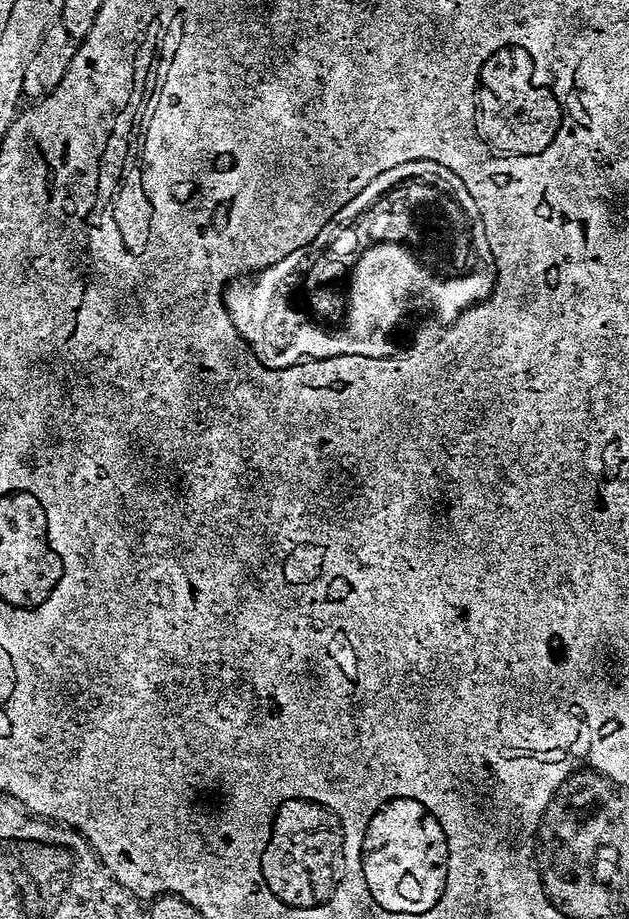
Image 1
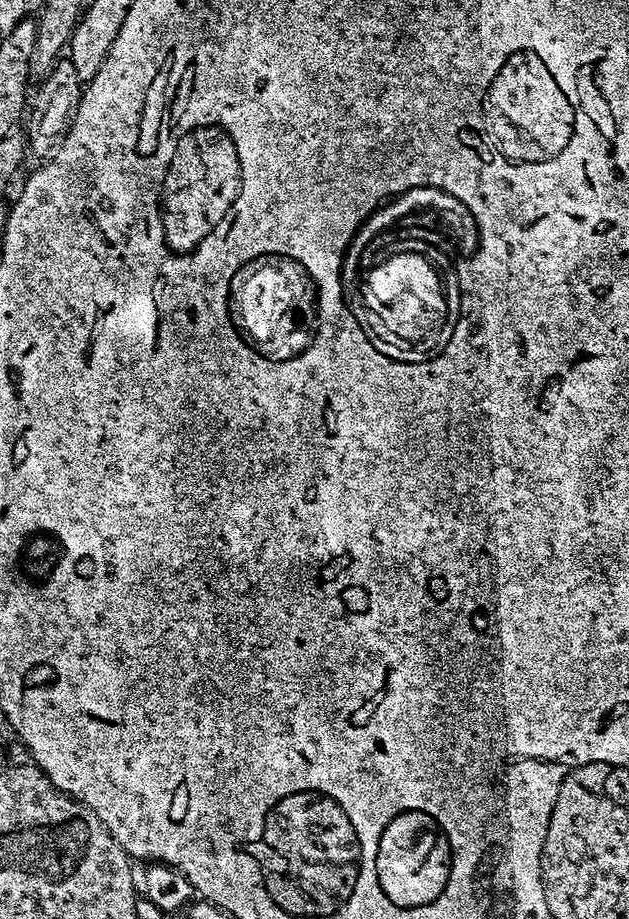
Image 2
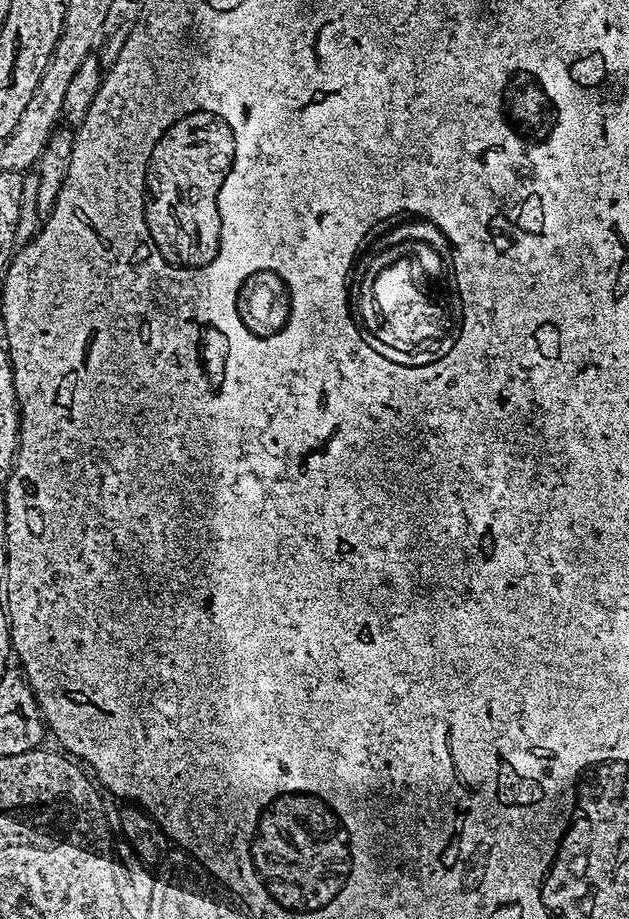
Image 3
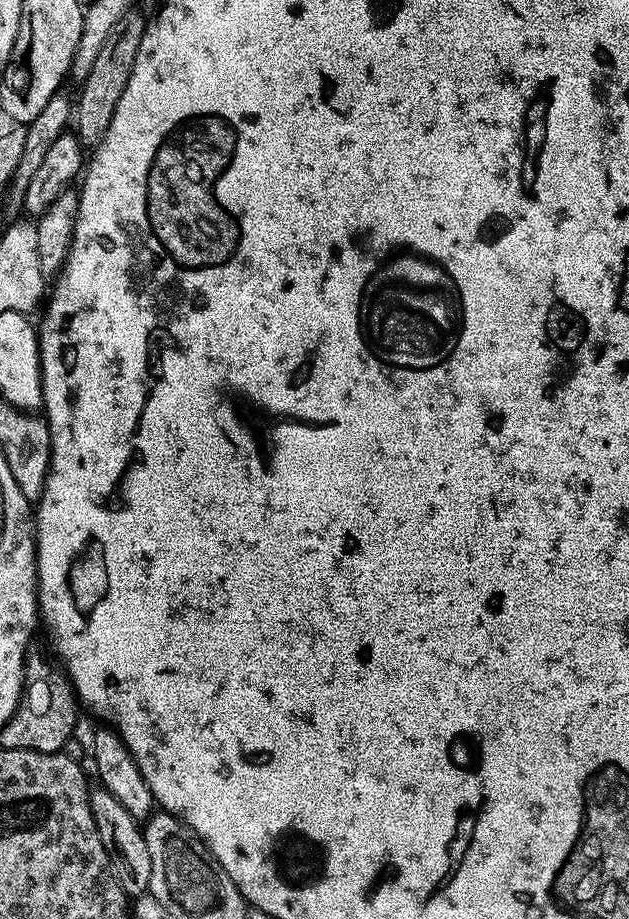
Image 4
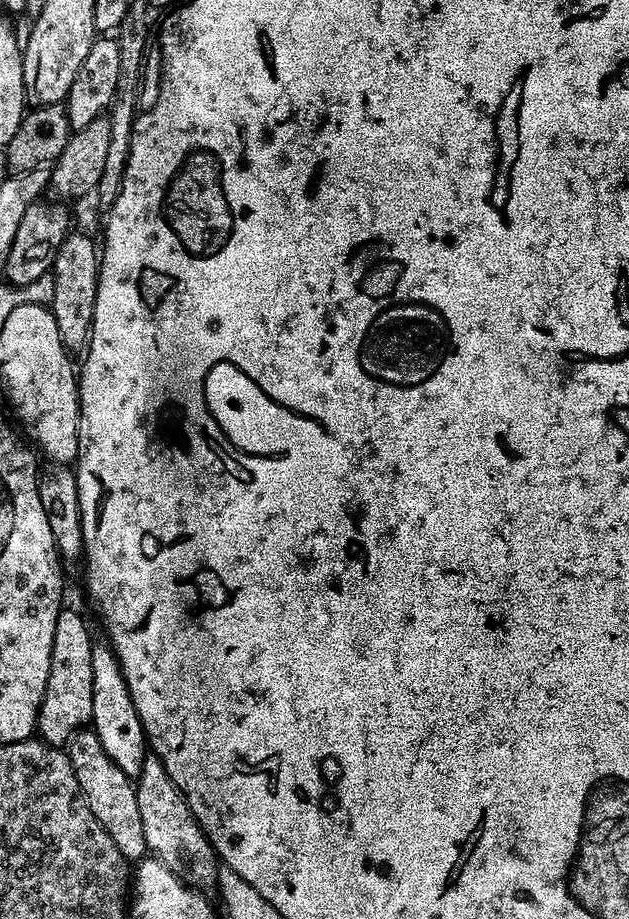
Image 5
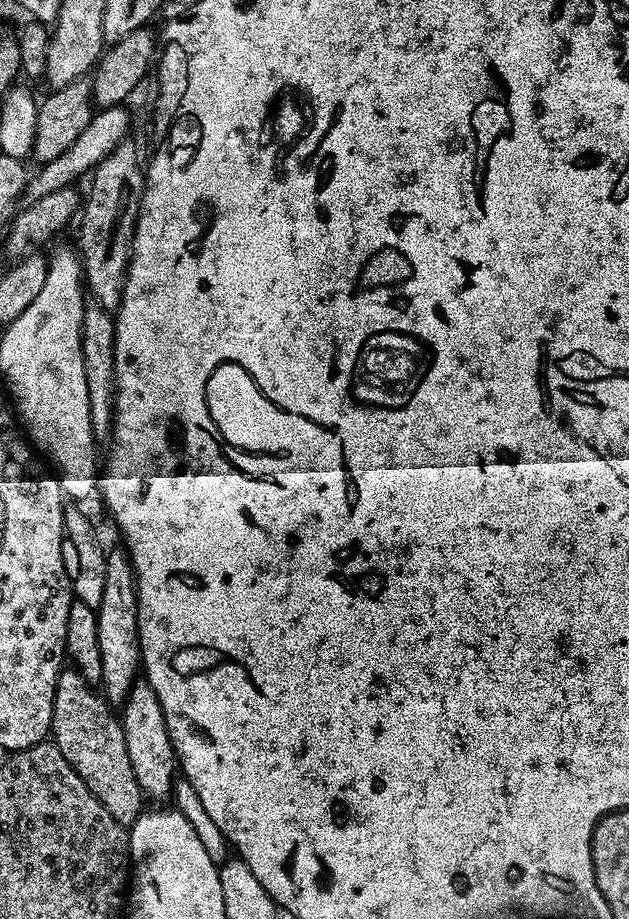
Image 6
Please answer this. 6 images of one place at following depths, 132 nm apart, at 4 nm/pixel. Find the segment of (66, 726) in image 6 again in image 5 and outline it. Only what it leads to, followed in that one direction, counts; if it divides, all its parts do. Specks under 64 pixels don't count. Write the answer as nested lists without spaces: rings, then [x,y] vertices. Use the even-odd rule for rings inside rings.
[[[94,731],[75,732],[68,740],[66,751],[70,758],[70,766],[74,766],[74,778],[78,778],[78,786],[90,806],[90,814],[94,814],[94,818],[102,822],[106,834],[114,838],[118,854],[122,854],[129,862],[145,859],[149,855],[149,850],[138,810],[138,794],[133,777],[118,770],[115,762],[106,755],[106,750],[102,750],[102,742],[98,742],[98,734]]]

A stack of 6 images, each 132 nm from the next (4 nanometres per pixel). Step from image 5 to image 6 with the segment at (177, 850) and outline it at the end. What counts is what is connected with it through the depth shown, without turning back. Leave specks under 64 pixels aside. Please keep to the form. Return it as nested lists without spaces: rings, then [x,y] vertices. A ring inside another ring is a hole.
[[[140,678],[132,685],[130,694],[122,705],[120,725],[126,738],[126,754],[130,754],[130,767],[134,769],[134,778],[138,778],[138,786],[149,801],[167,801],[164,799],[167,796],[169,799],[174,792],[178,761],[174,746],[170,742],[170,734],[166,730],[162,702],[158,702],[158,694],[154,694],[147,680]]]

